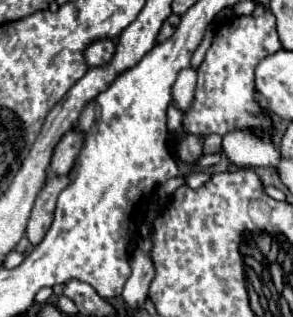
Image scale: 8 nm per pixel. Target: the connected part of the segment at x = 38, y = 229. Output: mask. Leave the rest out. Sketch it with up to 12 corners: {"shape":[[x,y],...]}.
{"shape":[[51,175],[33,205],[27,239],[43,241],[69,177]]}

